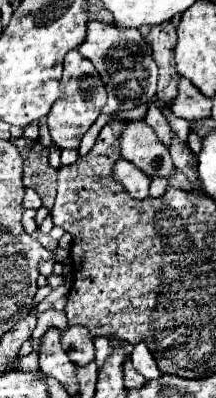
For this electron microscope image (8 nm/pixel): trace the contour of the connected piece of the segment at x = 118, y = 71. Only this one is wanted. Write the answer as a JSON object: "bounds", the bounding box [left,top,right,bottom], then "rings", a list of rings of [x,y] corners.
{"bounds":[77,22,157,114],"rings":[[[87,22],[87,36],[77,50],[83,58],[93,62],[107,86],[109,100],[103,106],[103,112],[111,114],[117,110],[129,110],[153,100],[157,88],[157,66],[151,58],[151,48],[139,30],[119,30],[113,24]]]}

